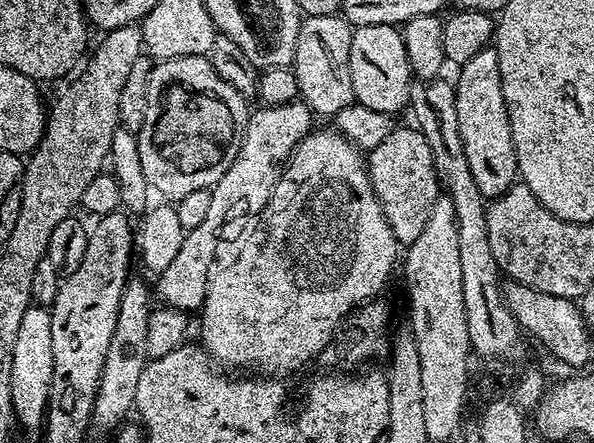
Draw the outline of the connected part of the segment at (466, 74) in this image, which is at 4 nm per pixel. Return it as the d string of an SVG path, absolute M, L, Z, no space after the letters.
M494 46L486 47L481 53L477 53L477 57L472 57L471 60L462 63L458 71L459 79L454 80L457 129L459 130L457 142L463 147L465 161L469 161L469 169L477 181L477 189L481 189L484 200L494 201L500 199L516 183L519 174L513 133L509 125L509 113L505 105L505 93L501 89L499 58Z

